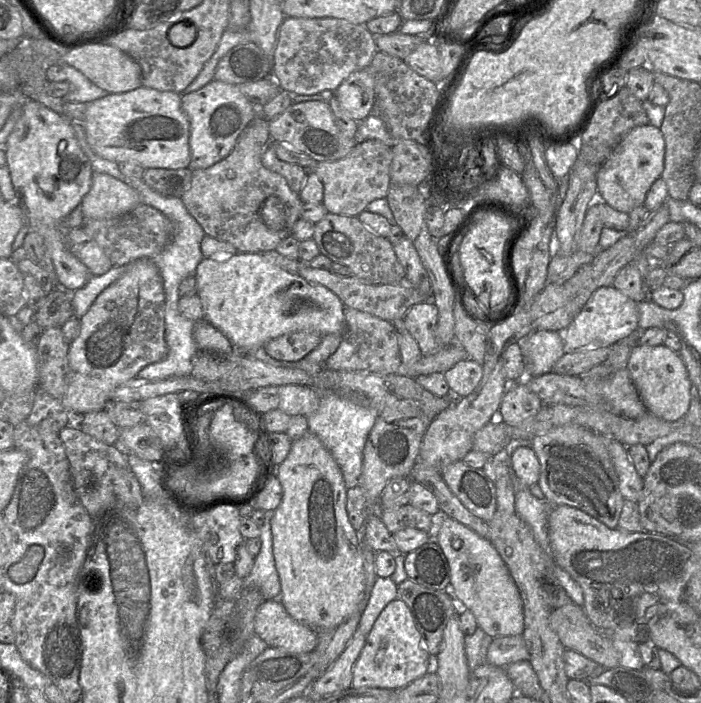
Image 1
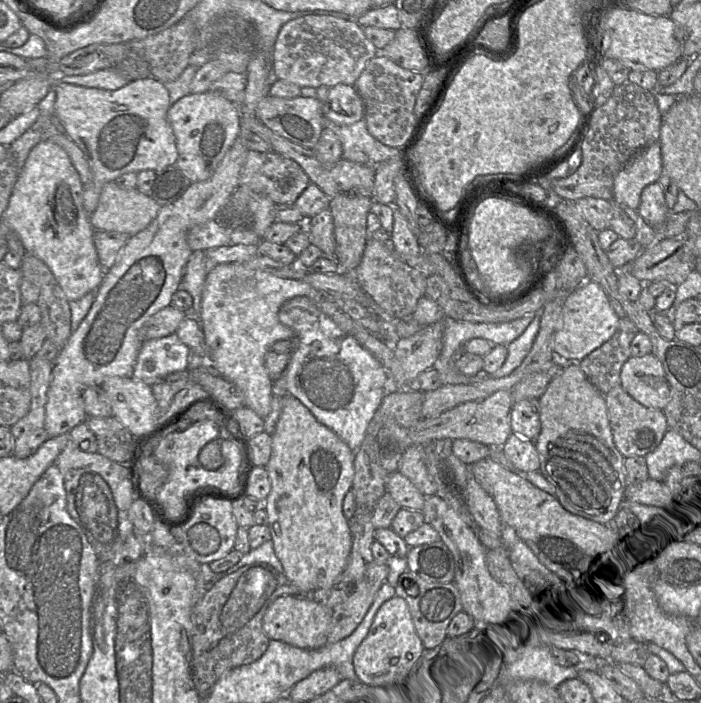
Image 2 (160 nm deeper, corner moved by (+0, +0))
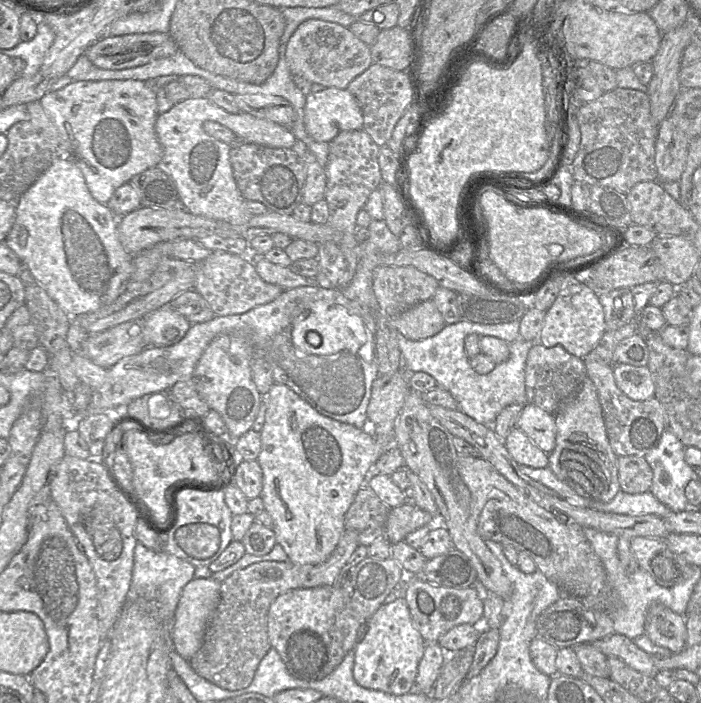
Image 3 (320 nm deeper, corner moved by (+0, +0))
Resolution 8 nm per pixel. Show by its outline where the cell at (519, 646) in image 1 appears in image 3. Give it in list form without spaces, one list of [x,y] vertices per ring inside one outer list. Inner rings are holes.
[[[614,633],[585,644],[592,644],[606,657],[615,656],[621,659],[628,666],[645,676],[654,678],[659,671],[652,663],[650,655],[639,649],[633,640],[623,635]]]

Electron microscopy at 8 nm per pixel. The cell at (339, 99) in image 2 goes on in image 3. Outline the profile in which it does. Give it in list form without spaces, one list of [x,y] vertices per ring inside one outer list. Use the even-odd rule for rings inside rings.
[[[325,87],[306,96],[304,125],[315,141],[329,143],[341,132],[361,130],[363,113],[347,89]]]

